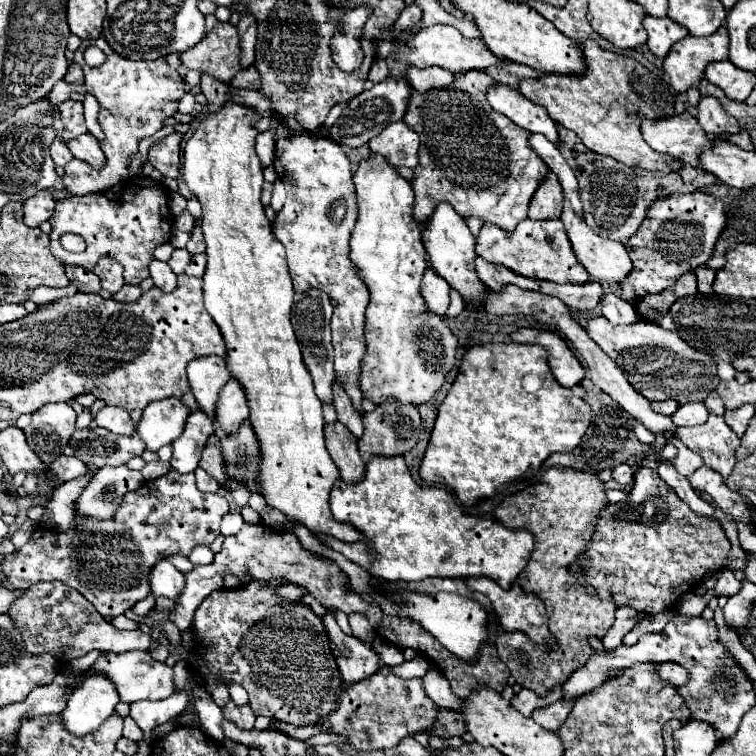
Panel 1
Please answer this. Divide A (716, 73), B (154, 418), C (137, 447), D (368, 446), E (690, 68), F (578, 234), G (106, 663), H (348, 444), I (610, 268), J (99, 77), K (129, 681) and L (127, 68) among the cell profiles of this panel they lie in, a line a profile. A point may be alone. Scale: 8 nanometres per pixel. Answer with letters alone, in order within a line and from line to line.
A
B
C
D
E
F I
G K
H
J L

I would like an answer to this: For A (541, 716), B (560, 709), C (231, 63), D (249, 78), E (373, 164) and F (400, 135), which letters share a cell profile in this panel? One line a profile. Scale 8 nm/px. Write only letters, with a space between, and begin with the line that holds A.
A B
C
D
E
F

